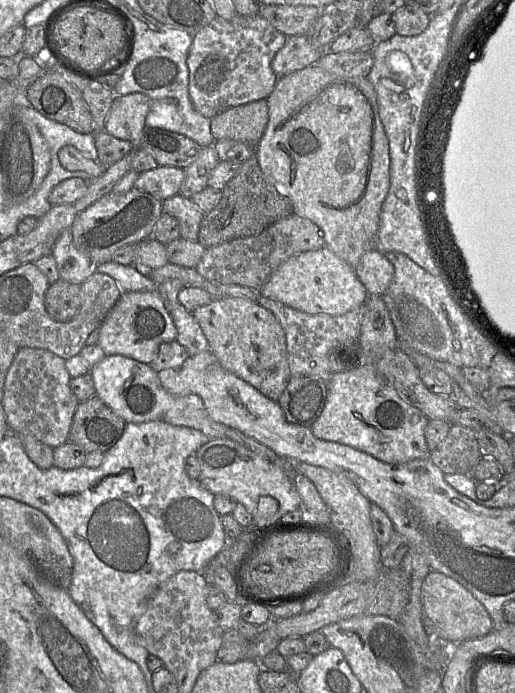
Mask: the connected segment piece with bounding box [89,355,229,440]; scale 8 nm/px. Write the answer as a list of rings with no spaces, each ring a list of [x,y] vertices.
[[[122,355],[105,356],[100,362],[90,368],[97,395],[126,423],[144,423],[163,421],[173,426],[183,426],[202,432],[210,440],[226,438],[229,427],[213,421],[200,399],[195,394],[175,397],[161,386],[160,381],[149,364],[144,364]]]

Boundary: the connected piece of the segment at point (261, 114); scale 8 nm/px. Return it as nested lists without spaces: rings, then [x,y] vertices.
[[[266,99],[228,108],[210,119],[215,140],[229,139],[255,147],[269,120]]]

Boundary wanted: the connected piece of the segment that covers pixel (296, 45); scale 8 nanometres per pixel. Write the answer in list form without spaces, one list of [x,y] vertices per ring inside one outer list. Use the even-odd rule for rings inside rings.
[[[307,35],[287,36],[284,46],[275,54],[272,60],[272,69],[278,76],[284,76],[316,64],[323,54],[324,52],[315,47]]]

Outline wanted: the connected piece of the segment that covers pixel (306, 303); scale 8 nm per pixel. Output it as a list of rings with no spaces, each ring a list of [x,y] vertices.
[[[324,246],[288,258],[257,292],[259,296],[279,301],[301,312],[333,316],[343,315],[362,306],[368,296],[353,269]]]

